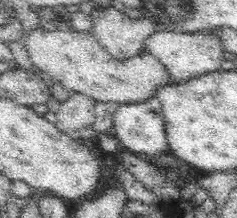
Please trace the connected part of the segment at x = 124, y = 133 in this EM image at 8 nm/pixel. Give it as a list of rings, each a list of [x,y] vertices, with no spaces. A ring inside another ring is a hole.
[[[155,95],[147,101],[118,104],[112,115],[116,139],[131,153],[152,157],[169,154],[164,115]]]

